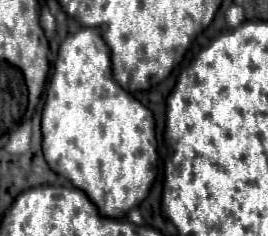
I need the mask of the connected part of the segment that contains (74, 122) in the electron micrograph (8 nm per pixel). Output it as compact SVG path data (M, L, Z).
M80 28L68 34L60 44L58 60L54 64L54 76L48 86L48 96L42 112L42 150L44 158L56 174L64 174L76 188L84 190L88 198L98 206L102 216L124 218L128 210L138 206L150 192L156 178L156 132L152 112L126 92L112 78L110 48L102 40L98 28Z

